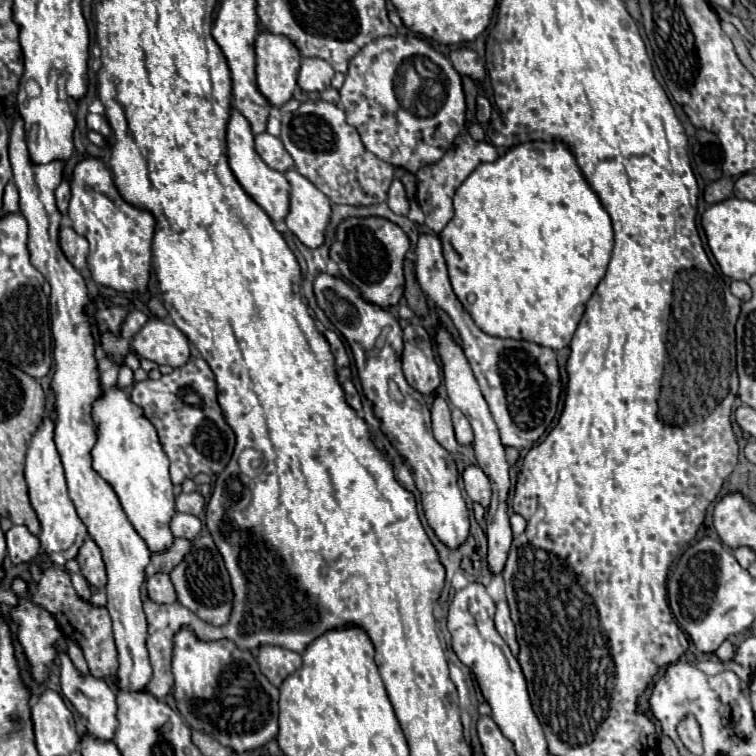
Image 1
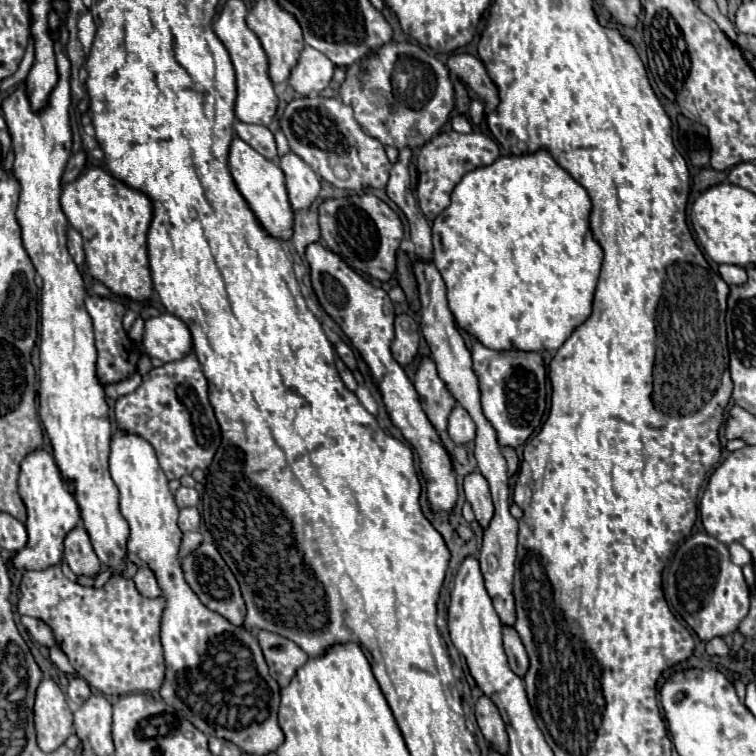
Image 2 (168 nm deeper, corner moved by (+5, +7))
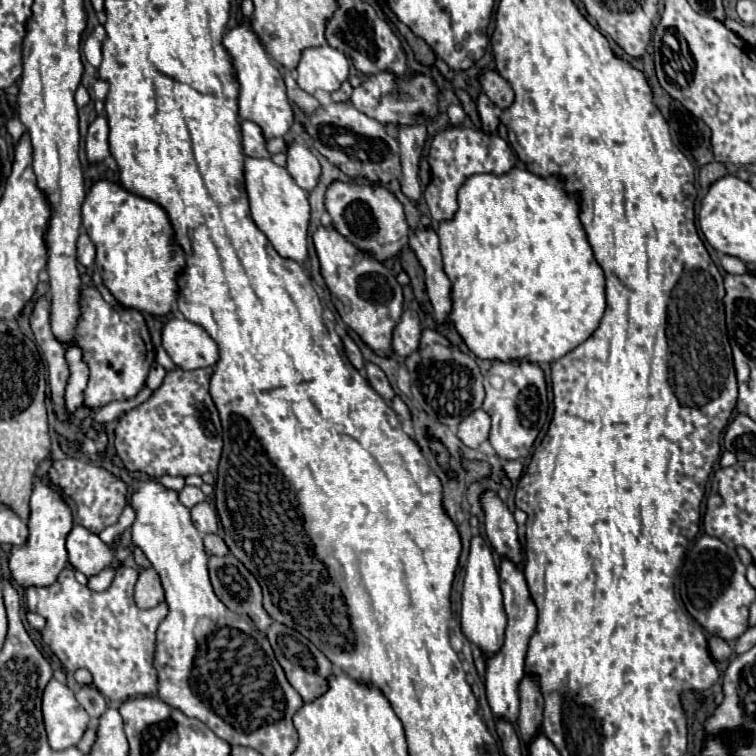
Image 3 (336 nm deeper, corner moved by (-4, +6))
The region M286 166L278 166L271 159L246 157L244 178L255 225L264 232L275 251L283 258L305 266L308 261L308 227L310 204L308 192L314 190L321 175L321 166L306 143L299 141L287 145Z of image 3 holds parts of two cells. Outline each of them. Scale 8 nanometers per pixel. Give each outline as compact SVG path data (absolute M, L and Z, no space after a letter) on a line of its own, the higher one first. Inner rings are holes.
M294 141L287 145L284 154L286 155L286 166L284 168L296 184L306 192L314 190L322 170L313 151L308 148L306 143Z
M246 157L244 178L255 225L264 232L281 257L305 266L309 254L307 252L307 229L310 222L308 192L296 184L286 168L278 166L271 159Z

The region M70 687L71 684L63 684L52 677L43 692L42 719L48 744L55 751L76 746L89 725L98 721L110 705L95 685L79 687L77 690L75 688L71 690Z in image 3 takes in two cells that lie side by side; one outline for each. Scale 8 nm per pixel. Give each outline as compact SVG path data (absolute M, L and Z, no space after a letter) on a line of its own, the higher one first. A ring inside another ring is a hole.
M52 677L43 692L42 719L48 744L55 751L76 746L93 722L70 687Z
M95 685L79 687L75 693L77 702L83 706L93 722L98 721L110 705Z

